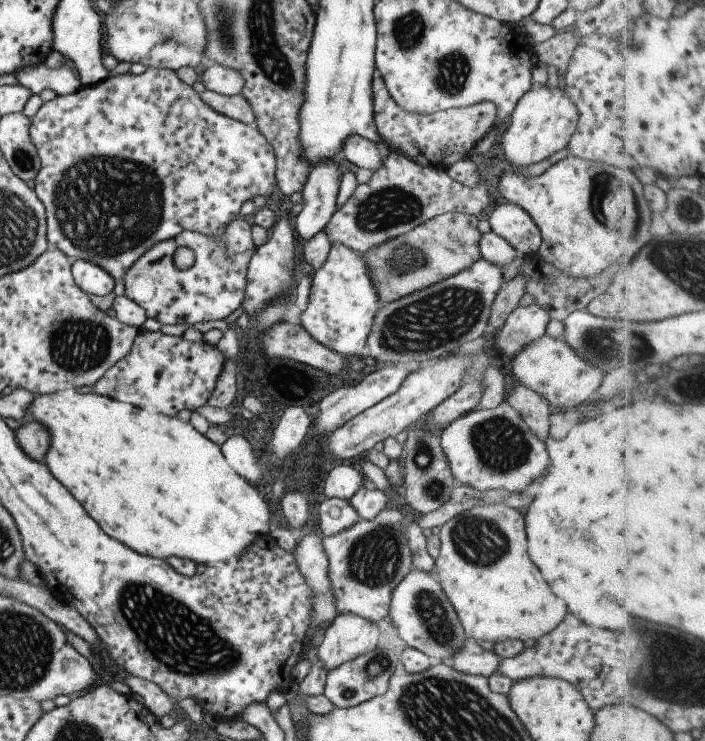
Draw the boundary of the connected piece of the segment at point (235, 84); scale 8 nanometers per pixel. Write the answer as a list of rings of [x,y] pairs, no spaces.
[[[209,63],[206,67],[200,81],[207,90],[220,95],[239,95],[243,92],[245,79],[239,71],[217,63]]]

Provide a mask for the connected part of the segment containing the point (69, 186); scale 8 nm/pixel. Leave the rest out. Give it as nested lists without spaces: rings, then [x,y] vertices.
[[[148,67],[146,72],[138,76],[134,76],[130,73],[122,76],[116,76],[116,78],[107,78],[96,85],[90,87],[82,86],[77,92],[74,92],[70,95],[58,95],[57,98],[54,98],[52,101],[47,101],[42,104],[42,107],[34,117],[31,118],[31,124],[29,129],[30,139],[34,144],[35,150],[38,152],[38,157],[40,160],[41,168],[39,169],[39,174],[36,180],[34,180],[34,188],[36,188],[36,196],[38,200],[46,206],[46,219],[47,219],[47,242],[50,247],[59,249],[63,254],[66,254],[70,259],[76,260],[86,260],[87,262],[92,262],[100,266],[110,277],[113,277],[115,282],[122,282],[125,278],[126,272],[147,252],[152,246],[160,243],[161,241],[168,241],[169,239],[175,238],[178,234],[181,234],[183,231],[197,231],[198,233],[204,234],[216,234],[222,228],[230,223],[233,219],[236,219],[241,211],[242,204],[248,200],[261,196],[266,198],[268,196],[276,196],[278,194],[277,181],[275,180],[275,169],[276,169],[276,158],[272,149],[272,146],[266,141],[266,138],[257,130],[256,126],[253,124],[246,125],[239,121],[231,120],[218,112],[215,112],[209,105],[206,105],[202,100],[201,96],[194,90],[194,88],[187,86],[184,82],[180,81],[180,78],[177,76],[176,71],[171,69],[158,69],[155,67]]]

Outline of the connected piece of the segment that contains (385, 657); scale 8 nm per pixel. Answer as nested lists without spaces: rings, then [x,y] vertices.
[[[376,648],[370,653],[346,662],[328,673],[323,696],[326,696],[337,708],[353,708],[360,705],[362,698],[383,696],[388,691],[399,660],[400,656],[395,652]]]

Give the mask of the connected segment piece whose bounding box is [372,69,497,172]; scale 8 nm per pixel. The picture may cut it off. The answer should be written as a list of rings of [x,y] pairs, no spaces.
[[[376,69],[372,82],[374,121],[388,148],[395,147],[421,166],[446,171],[458,160],[468,157],[473,146],[492,128],[497,108],[491,101],[470,107],[447,109],[436,113],[410,113],[395,104],[387,92],[381,73]]]

